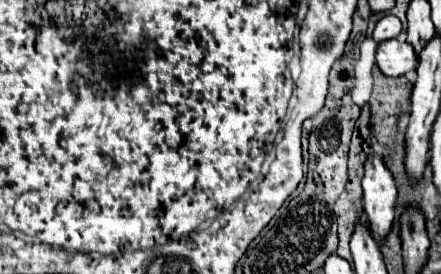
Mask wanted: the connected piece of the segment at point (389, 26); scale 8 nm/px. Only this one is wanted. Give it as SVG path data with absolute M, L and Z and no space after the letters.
M383 16L377 26L375 26L375 32L373 32L373 38L375 42L381 42L381 40L387 40L387 38L399 38L403 32L403 24L397 16Z

